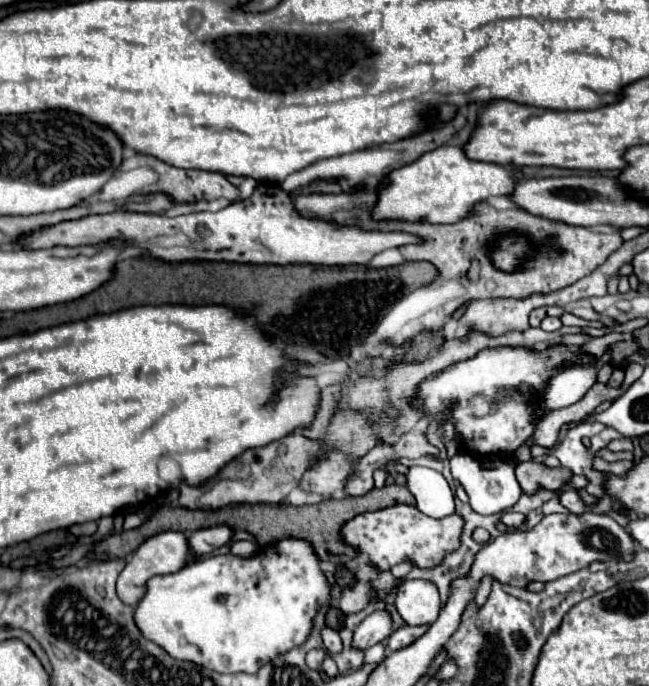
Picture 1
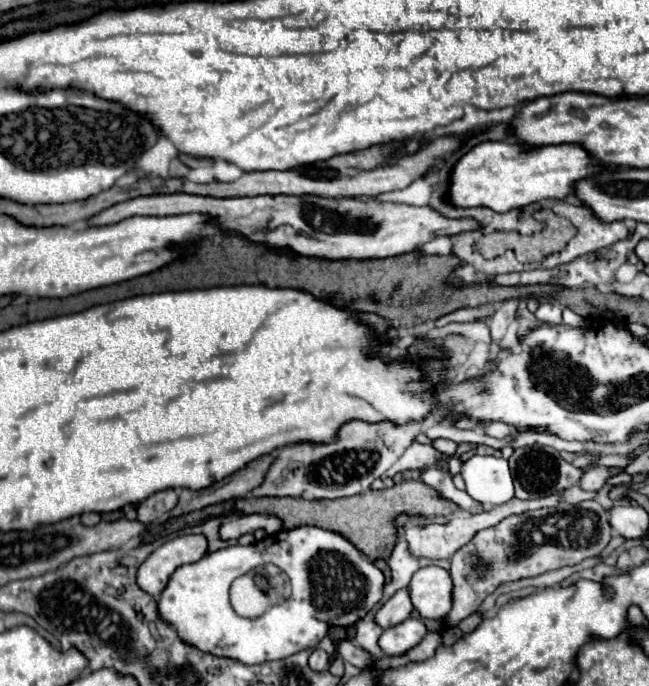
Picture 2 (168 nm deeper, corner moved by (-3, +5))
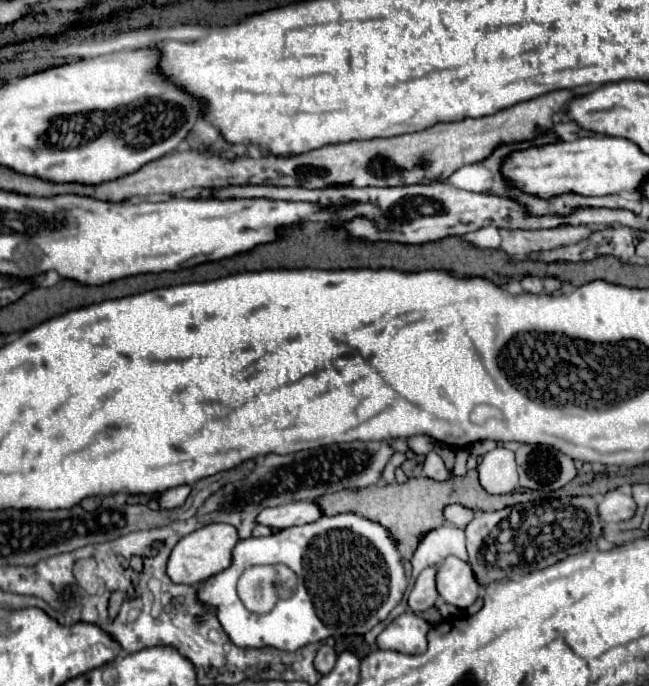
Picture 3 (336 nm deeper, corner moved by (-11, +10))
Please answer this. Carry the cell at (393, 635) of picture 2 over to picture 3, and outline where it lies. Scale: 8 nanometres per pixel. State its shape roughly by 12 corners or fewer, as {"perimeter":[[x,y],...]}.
{"perimeter":[[406,612],[378,636],[378,648],[422,654],[430,624]]}

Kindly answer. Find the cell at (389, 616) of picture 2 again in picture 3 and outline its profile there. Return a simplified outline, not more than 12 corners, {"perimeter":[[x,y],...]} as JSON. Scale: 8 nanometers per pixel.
{"perimeter":[[426,568],[408,594],[408,610],[424,612],[438,598],[434,568]]}

